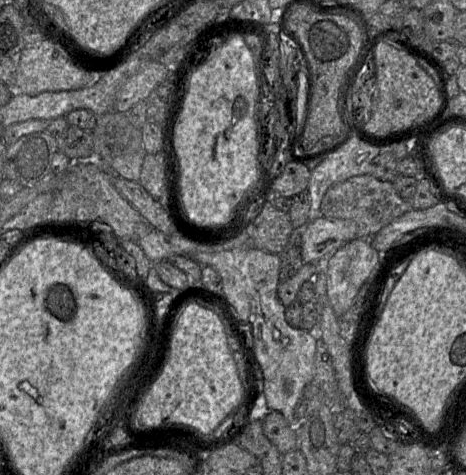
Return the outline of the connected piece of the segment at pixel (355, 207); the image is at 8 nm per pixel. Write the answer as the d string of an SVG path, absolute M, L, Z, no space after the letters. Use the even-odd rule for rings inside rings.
M369 174L351 177L332 185L325 193L320 206L323 217L355 221L358 224L358 237L362 238L371 238L409 209L410 203L399 197L392 182L380 181Z

